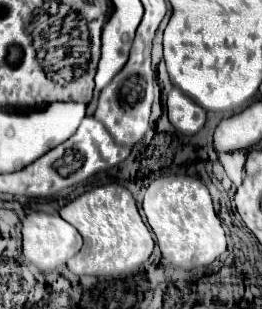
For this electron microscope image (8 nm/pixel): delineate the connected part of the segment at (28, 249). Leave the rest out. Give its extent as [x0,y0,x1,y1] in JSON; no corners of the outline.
[22,211,82,271]

